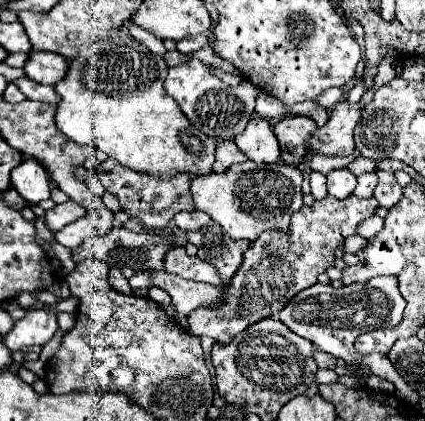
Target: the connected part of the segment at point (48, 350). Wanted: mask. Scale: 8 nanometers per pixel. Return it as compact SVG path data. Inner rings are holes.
M59 329L55 335L53 335L53 339L49 341L49 343L45 343L43 345L43 351L39 353L39 359L43 361L43 363L47 363L53 355L55 355L55 351L59 349L59 345L61 345L61 339L63 339L63 331Z

